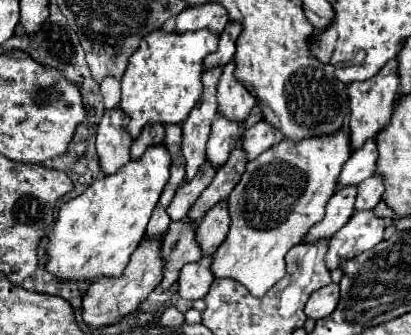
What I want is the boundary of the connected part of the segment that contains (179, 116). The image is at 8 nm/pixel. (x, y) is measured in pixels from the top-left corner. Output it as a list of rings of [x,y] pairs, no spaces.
[[[229,22],[221,32],[221,40],[219,34],[211,30],[197,30],[185,34],[157,30],[145,36],[137,52],[129,58],[129,66],[121,80],[121,108],[131,118],[131,122],[127,124],[127,132],[133,138],[137,138],[145,124],[183,122],[185,116],[189,116],[191,108],[201,98],[203,62],[205,68],[225,66],[235,56],[235,42],[239,34],[241,34],[241,24]]]

